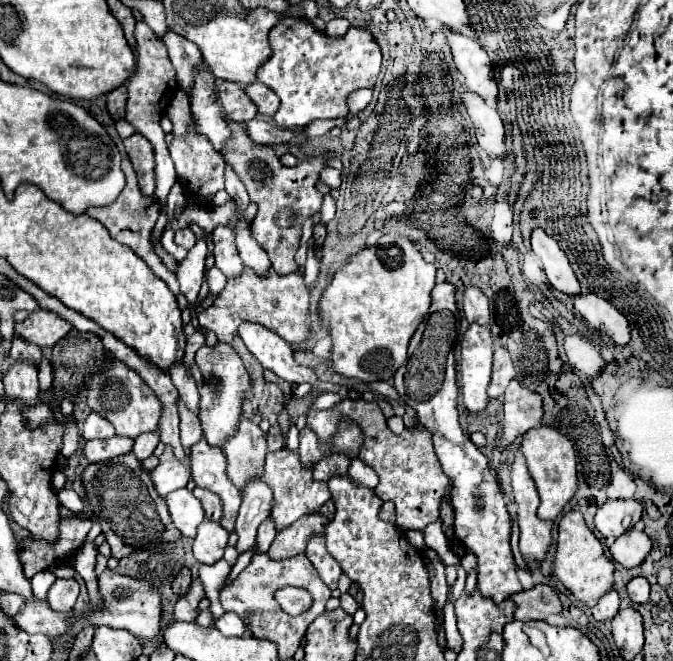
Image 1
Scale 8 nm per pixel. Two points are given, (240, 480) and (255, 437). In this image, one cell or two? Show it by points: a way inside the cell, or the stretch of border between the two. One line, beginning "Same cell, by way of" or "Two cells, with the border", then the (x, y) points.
Same cell, by way of (253, 454)

